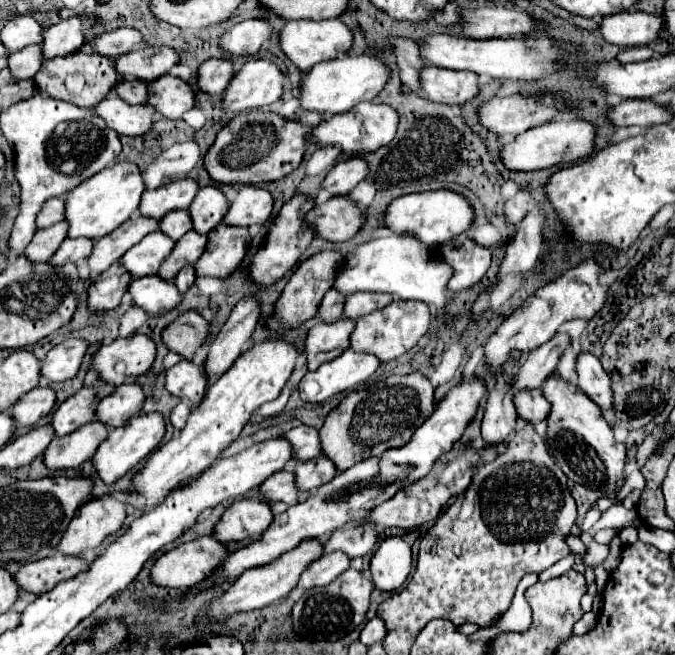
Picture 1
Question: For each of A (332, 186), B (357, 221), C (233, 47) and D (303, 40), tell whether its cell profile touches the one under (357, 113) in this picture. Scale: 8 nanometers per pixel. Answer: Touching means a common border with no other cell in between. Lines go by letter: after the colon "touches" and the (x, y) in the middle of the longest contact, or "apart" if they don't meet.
A: touches (352, 156)
B: apart
C: apart
D: apart

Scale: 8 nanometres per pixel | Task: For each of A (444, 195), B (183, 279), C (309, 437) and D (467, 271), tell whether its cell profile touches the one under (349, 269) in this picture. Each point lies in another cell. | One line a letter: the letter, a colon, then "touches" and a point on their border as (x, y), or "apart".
A: touches (417, 238)
B: apart
C: apart
D: touches (448, 264)

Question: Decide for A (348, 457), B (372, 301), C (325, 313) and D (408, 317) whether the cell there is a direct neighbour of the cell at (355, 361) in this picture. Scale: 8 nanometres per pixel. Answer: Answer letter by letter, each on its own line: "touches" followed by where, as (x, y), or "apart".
A: touches (356, 388)
B: apart
C: apart
D: touches (366, 352)

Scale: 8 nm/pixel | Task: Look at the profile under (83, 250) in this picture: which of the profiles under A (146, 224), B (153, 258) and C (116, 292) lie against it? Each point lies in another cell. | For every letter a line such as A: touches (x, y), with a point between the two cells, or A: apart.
A: touches (92, 248)
B: apart
C: apart

